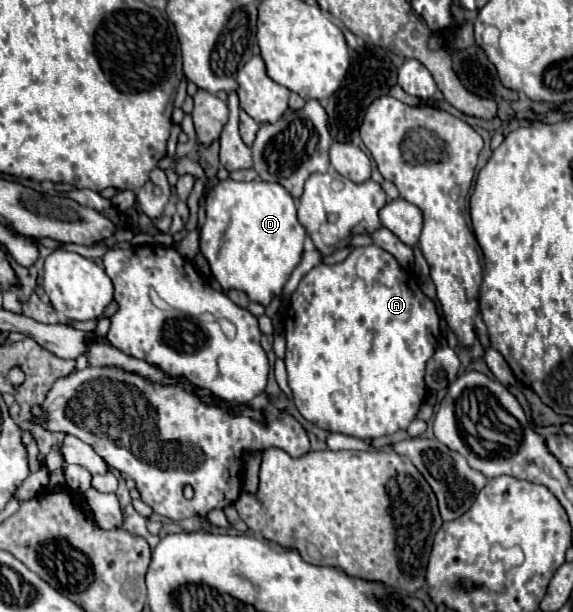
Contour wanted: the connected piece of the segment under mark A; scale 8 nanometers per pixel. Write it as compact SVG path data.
M370 244L370 246L362 246L362 248L354 248L346 260L338 262L338 264L318 264L314 266L302 280L300 286L296 288L296 292L290 298L290 306L286 310L286 318L284 318L284 332L286 332L286 370L288 370L288 386L292 390L294 396L294 404L300 410L300 414L314 422L316 426L330 430L330 432L342 432L348 436L356 436L362 440L368 438L380 438L380 436L390 436L398 430L406 430L410 426L410 422L416 418L418 408L422 406L422 402L426 400L426 384L424 384L424 370L426 370L426 362L432 358L434 350L436 350L436 334L440 332L440 316L436 310L436 304L420 290L416 276L402 268L398 264L398 260Z

